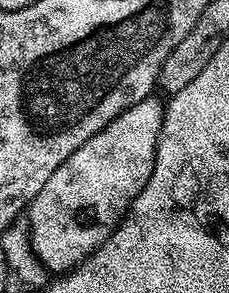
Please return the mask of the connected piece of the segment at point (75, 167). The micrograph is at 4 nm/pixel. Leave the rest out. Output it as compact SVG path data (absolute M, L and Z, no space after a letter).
M148 98L137 102L132 108L113 118L109 126L93 134L93 138L85 142L85 146L78 148L68 160L57 166L57 170L53 170L53 178L49 178L49 182L45 182L45 186L41 186L41 190L31 200L31 245L36 258L42 262L48 273L69 273L90 258L113 235L145 182L149 182L153 174L165 111L164 101L155 99Z

